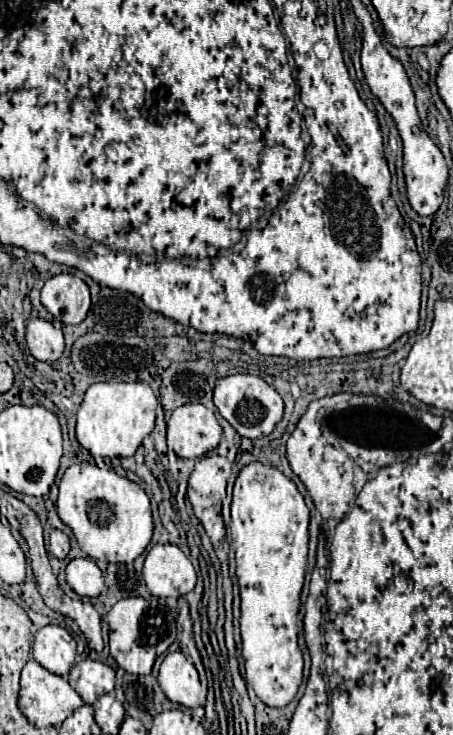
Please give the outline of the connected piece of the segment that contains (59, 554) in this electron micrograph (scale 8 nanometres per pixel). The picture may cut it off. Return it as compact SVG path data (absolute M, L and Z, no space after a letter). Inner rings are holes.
M53 530L51 536L49 536L49 552L59 560L67 558L67 554L69 554L69 536L63 534L61 530Z

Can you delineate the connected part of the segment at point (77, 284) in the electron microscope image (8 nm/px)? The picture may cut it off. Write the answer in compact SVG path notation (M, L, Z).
M57 274L45 282L41 304L55 320L63 324L79 324L91 306L89 288L75 274Z

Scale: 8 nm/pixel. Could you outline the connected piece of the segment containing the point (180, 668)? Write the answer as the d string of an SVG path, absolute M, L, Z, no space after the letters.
M181 652L165 656L157 680L163 694L175 704L193 710L206 703L207 689L199 682L193 662Z

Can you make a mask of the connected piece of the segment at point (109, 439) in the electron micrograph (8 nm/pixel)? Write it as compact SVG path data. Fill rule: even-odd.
M99 382L91 384L77 410L77 440L91 456L129 458L155 426L157 398L143 382Z

